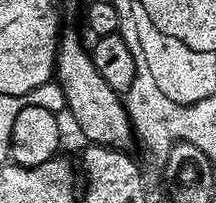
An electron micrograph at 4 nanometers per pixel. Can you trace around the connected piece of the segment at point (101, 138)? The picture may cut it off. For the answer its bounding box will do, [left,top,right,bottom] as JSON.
[55,30,134,151]

